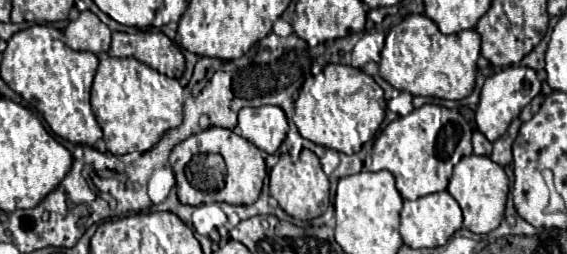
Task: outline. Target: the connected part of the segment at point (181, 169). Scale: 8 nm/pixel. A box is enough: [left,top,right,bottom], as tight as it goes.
[170,126,266,206]

